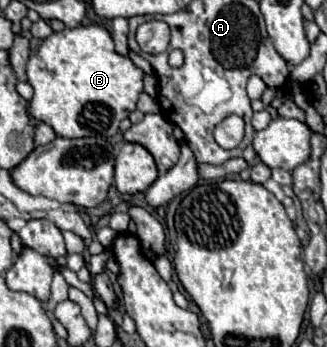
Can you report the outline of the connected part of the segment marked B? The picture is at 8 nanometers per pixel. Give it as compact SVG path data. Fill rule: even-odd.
M75 26L51 34L27 62L27 78L35 90L29 102L33 118L53 126L63 138L113 136L119 122L127 118L143 92L145 72L125 54L115 52L111 34L99 26Z

